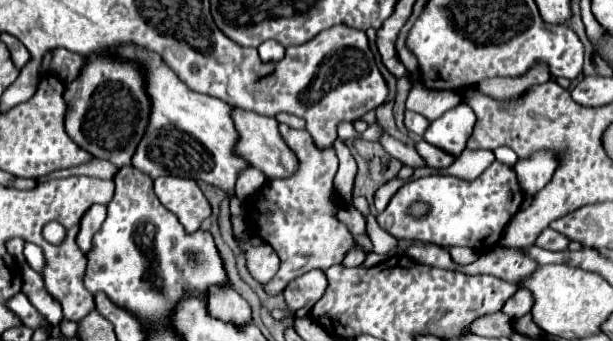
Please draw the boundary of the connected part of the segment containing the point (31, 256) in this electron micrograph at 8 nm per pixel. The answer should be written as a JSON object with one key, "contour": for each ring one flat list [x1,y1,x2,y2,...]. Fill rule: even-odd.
{"contour":[[24,244,24,258,26,262,36,270,36,272,42,272,44,268,44,256,42,256,42,248,36,246,36,244]]}

